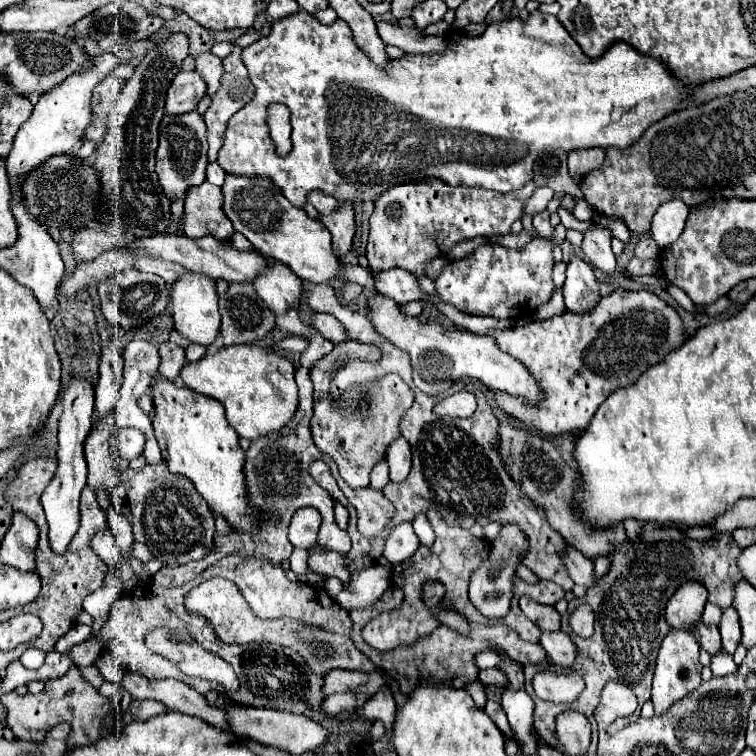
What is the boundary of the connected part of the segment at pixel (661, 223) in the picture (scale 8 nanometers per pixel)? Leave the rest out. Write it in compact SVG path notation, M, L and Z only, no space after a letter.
M682 200L664 202L656 210L656 214L652 218L652 226L650 226L650 236L656 240L660 250L668 248L670 244L674 244L678 240L678 236L684 230L688 212L690 210Z

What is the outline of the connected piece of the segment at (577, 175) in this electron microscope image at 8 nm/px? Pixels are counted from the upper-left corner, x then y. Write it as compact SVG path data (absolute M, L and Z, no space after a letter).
M588 148L588 150L574 150L568 152L568 168L570 174L574 176L576 182L582 180L584 174L592 172L594 168L598 168L604 162L604 148Z

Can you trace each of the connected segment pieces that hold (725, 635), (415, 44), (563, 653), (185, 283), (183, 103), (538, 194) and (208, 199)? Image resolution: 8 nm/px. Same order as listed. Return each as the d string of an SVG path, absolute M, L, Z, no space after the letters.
M730 606L722 612L722 620L720 620L720 634L722 634L722 646L728 654L734 654L736 646L740 644L742 632L740 632L740 620L738 620L738 612Z
M384 20L376 26L384 44L394 44L408 54L440 54L446 48L446 40L442 42L442 36L428 36L424 34L424 30L418 30L416 26L402 28Z
M542 632L540 644L548 652L550 662L564 666L564 668L572 668L572 664L576 660L576 644L572 642L572 638L568 634L564 634L564 632Z
M186 272L172 290L172 316L174 316L174 328L180 336L184 336L190 344L200 344L208 348L220 330L220 312L218 312L218 294L216 294L216 282L194 272Z
M178 72L172 80L166 96L166 112L168 114L184 114L196 110L198 102L206 94L206 84L202 76L194 72Z
M536 188L534 194L532 194L532 198L526 202L524 212L528 212L528 214L538 214L538 212L546 210L546 204L552 200L552 196L554 196L552 188Z
M208 182L200 184L200 186L192 186L186 192L184 198L184 234L190 238L200 238L200 236L216 236L218 240L228 242L234 234L234 228L230 224L230 220L226 218L226 214L222 212L222 194L220 194L220 186L212 186Z

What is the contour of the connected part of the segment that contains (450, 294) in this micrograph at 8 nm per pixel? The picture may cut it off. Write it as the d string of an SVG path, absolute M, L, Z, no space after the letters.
M534 238L522 250L508 250L500 244L484 244L462 260L452 260L436 278L440 300L464 314L516 318L546 304L552 296L552 240Z

